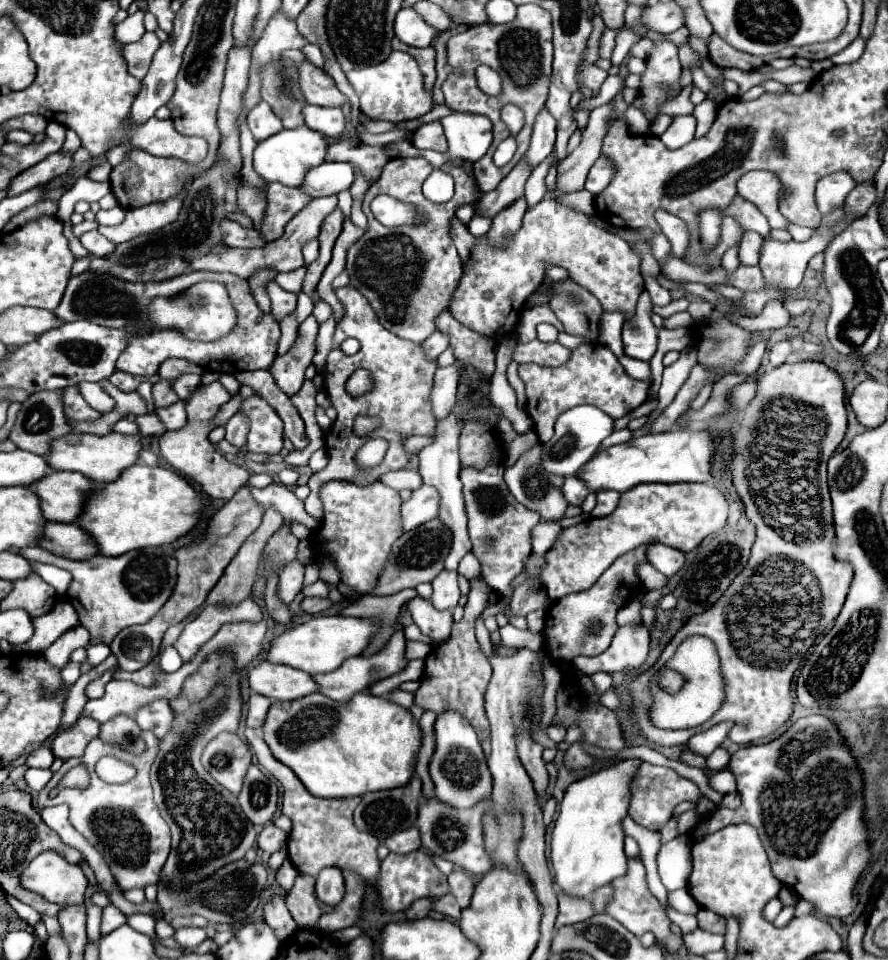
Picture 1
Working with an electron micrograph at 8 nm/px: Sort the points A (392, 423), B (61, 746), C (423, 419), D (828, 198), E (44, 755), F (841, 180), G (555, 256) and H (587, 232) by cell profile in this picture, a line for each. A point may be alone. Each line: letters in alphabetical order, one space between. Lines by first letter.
A C
B
D F
E
G H

